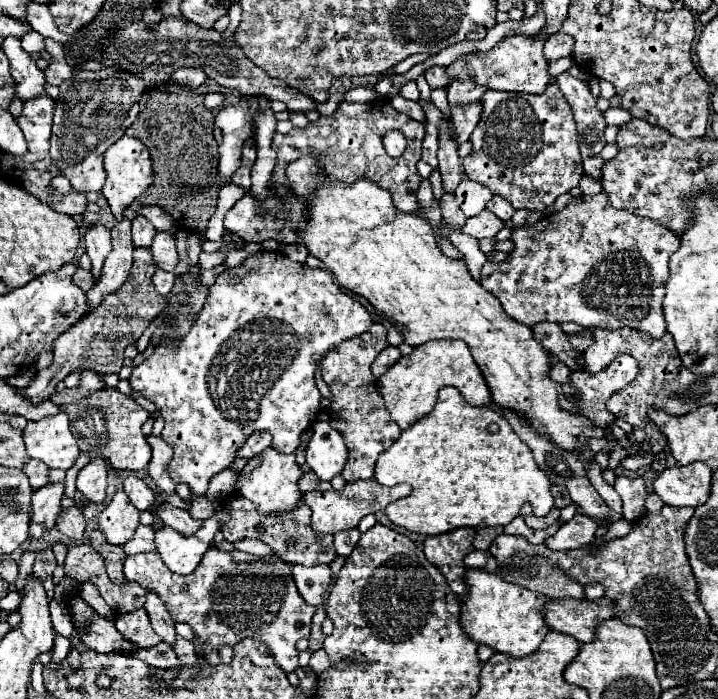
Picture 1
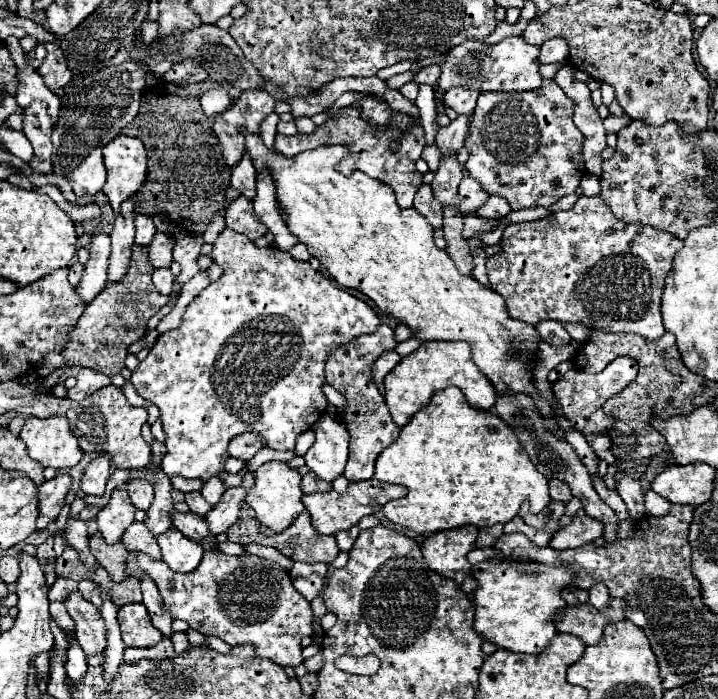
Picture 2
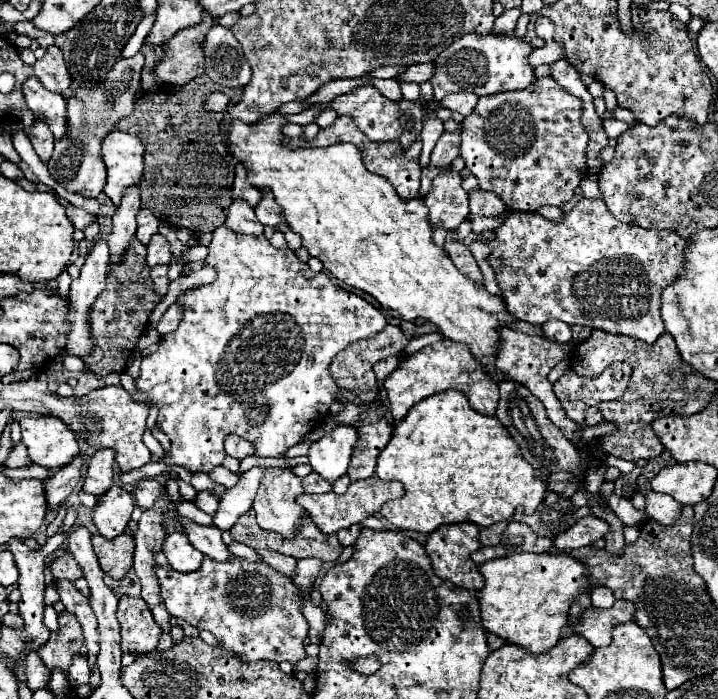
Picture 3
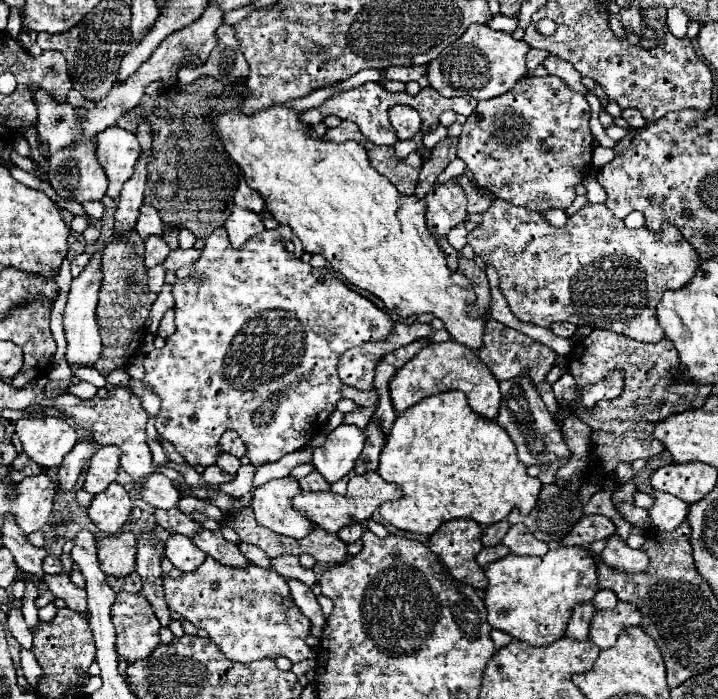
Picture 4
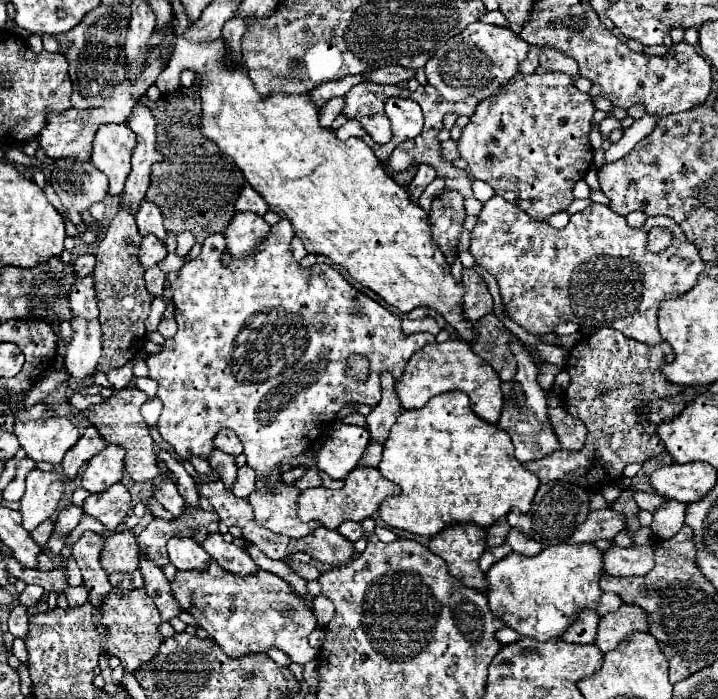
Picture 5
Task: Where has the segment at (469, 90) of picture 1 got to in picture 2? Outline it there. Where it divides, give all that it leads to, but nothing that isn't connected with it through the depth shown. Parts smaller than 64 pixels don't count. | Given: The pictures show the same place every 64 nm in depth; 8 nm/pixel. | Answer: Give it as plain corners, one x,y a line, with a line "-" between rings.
453,87
445,92
444,103
453,108
459,115
466,115
476,108
478,96
480,96
480,92
474,92
468,88

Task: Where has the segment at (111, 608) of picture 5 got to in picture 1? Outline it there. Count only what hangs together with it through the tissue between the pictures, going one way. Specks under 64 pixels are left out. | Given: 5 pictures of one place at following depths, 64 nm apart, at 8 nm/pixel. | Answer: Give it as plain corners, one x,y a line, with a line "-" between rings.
144,608
134,610
130,614
118,616
118,632
140,648
152,648
160,642
160,636
152,630
150,618

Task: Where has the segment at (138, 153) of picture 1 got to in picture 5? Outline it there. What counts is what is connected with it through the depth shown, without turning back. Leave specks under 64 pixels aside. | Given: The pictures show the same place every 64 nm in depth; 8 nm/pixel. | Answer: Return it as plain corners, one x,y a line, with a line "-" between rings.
104,124
94,138
92,162
110,180
110,196
124,190
124,182
130,174
130,158
134,152
136,136
126,124

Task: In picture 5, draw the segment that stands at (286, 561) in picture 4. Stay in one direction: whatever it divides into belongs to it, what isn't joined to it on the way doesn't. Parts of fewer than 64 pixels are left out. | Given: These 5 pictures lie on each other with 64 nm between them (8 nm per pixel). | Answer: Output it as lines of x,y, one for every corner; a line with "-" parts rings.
288,562
288,566
300,576
300,578
304,578
306,582
310,582
310,580
316,580
318,576
320,576
320,572
318,572
318,568
314,568
312,564
300,564
300,562

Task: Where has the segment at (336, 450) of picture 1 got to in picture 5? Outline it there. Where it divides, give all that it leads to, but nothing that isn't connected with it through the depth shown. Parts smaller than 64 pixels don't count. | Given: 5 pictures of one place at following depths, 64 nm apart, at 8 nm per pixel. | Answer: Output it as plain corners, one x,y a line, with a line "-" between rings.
334,422
330,436
316,454
316,468
334,480
344,480
356,468
368,442
370,432
366,428

